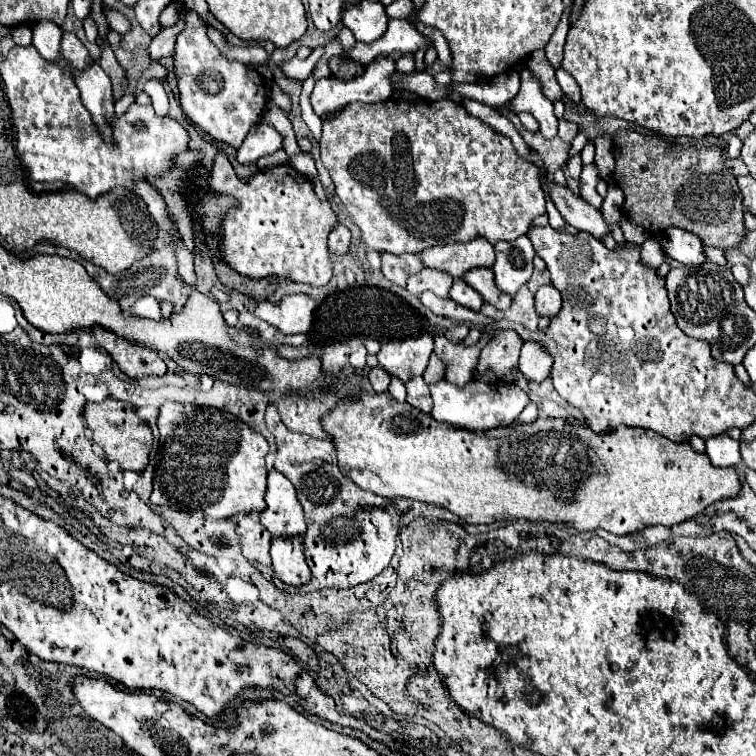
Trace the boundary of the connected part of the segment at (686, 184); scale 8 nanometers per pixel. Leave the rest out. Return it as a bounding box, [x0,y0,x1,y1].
[613,128,747,250]

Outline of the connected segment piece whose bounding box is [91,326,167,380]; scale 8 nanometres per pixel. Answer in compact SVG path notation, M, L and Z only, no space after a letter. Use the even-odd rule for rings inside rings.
M95 326L91 332L97 338L99 346L103 346L111 354L119 370L127 374L131 380L139 380L145 376L163 376L167 372L167 366L157 352L125 342L115 332L103 326Z

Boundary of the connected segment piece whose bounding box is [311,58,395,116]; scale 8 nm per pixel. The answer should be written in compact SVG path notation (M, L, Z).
M377 58L377 62L371 62L365 70L365 74L351 78L351 80L343 80L337 76L329 76L329 78L321 78L315 82L313 94L311 94L311 104L313 104L313 112L317 116L335 112L343 106L347 106L349 102L385 102L387 98L391 98L393 90L389 86L389 74L393 74L395 70L395 62L391 58Z

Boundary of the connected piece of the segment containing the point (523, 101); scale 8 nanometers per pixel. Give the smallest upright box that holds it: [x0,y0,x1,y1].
[509,66,557,138]

